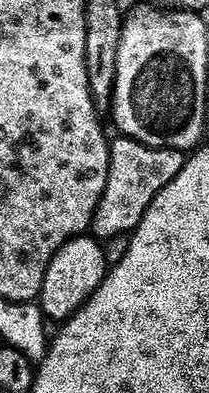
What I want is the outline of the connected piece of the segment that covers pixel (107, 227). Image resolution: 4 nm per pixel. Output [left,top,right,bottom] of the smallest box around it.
[91,135,186,243]

